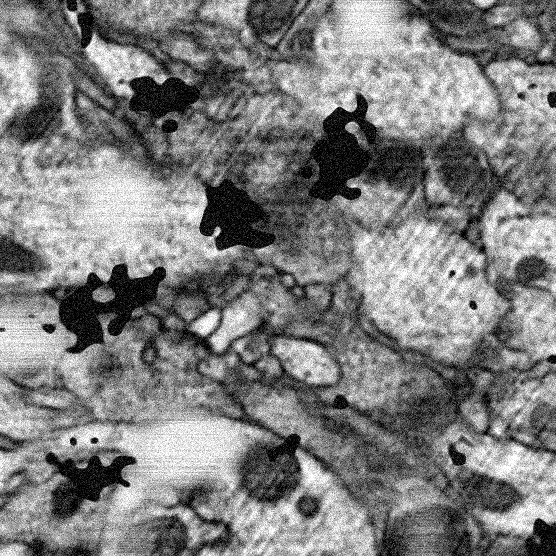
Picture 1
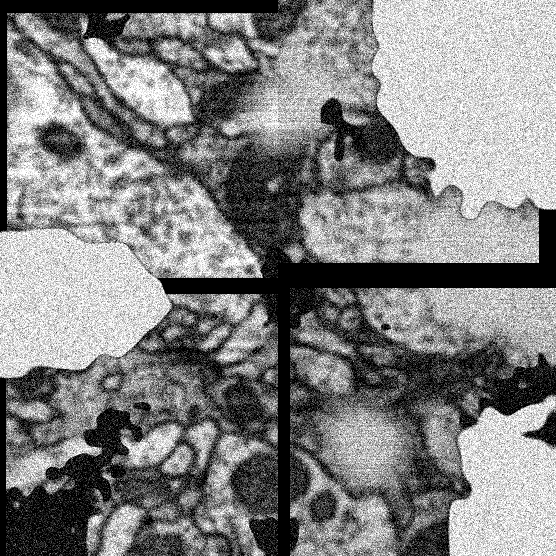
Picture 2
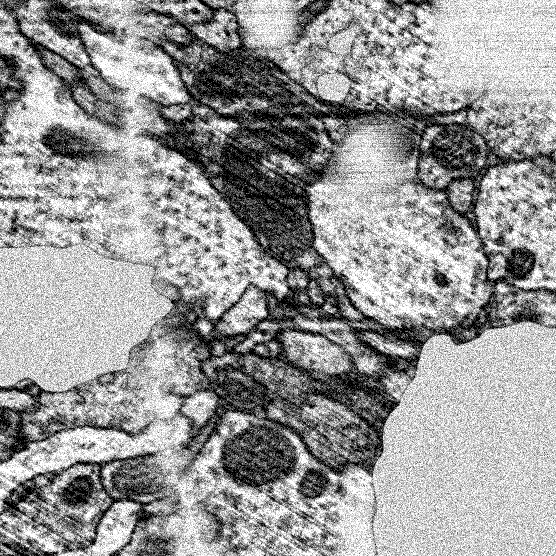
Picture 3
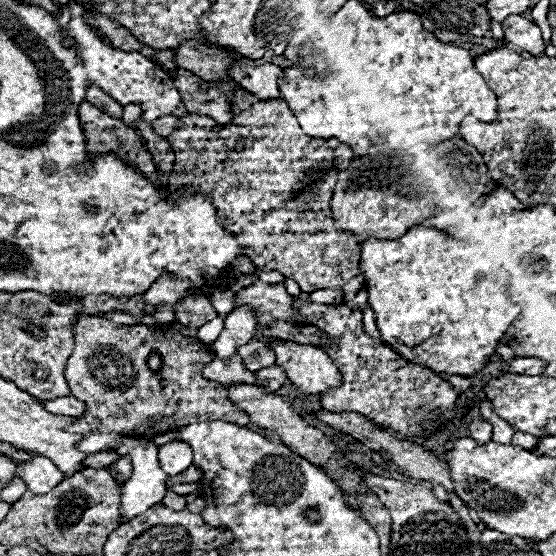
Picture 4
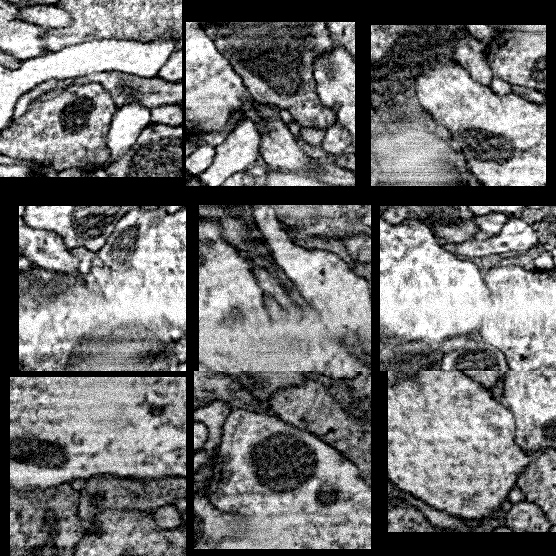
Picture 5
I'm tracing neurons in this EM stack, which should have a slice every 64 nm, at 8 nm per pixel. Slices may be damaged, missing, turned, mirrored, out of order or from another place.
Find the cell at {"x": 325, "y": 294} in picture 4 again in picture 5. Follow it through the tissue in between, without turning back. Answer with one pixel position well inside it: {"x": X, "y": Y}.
{"x": 314, "y": 137}

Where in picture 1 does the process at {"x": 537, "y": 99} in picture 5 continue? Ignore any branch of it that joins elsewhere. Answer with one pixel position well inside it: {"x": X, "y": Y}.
{"x": 526, "y": 438}

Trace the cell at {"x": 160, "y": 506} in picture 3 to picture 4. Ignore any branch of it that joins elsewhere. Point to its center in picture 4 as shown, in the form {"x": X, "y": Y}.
{"x": 176, "y": 503}

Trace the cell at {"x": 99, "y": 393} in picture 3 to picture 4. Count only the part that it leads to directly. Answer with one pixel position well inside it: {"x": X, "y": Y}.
{"x": 109, "y": 370}

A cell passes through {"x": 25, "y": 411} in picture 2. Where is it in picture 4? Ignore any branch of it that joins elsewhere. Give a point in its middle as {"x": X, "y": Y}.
{"x": 67, "y": 406}

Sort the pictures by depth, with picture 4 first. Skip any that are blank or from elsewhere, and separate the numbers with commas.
4, 1, 5, 2, 3

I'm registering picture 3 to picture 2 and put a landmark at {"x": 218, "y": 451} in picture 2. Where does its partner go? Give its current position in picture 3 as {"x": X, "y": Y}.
{"x": 211, "y": 426}

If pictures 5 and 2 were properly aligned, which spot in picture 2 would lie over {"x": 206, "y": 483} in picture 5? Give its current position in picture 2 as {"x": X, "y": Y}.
{"x": 193, "y": 507}

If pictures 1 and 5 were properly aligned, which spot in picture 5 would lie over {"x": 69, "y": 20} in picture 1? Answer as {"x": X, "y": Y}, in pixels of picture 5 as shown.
{"x": 258, "y": 225}

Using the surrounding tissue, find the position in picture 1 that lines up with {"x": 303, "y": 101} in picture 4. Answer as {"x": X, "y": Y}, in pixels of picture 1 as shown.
{"x": 298, "y": 95}

